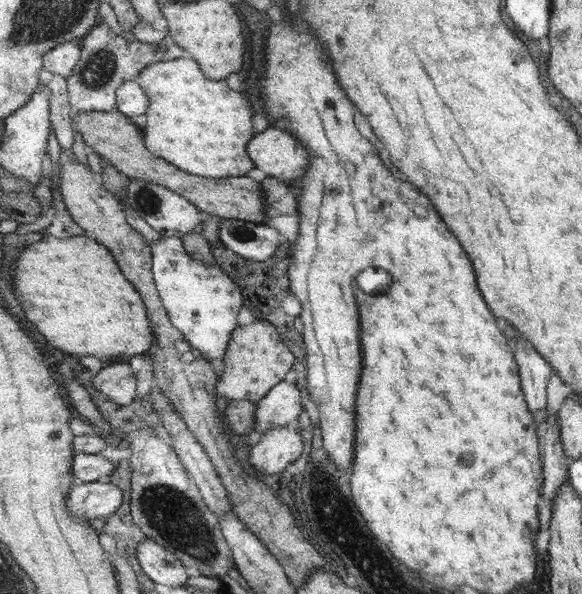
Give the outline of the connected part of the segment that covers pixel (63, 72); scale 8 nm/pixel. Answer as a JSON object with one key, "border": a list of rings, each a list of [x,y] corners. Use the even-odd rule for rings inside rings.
{"border":[[[81,39],[64,42],[51,52],[45,53],[44,68],[53,75],[69,78],[77,68],[82,55]]]}

